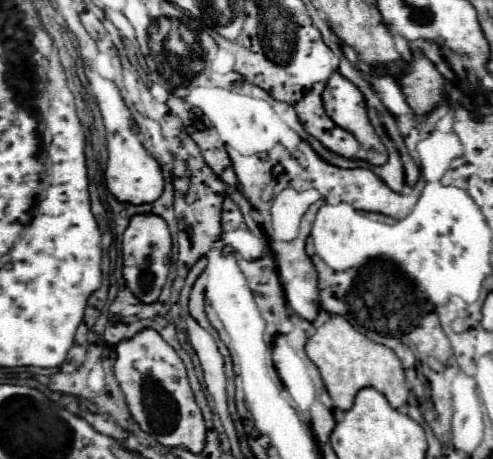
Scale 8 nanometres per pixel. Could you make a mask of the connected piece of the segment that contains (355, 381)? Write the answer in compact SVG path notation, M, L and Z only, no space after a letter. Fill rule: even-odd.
M331 315L331 319L323 323L313 337L309 337L305 353L319 367L325 389L331 395L333 405L341 411L351 407L357 391L363 387L373 387L383 393L395 409L407 403L409 389L405 387L405 373L399 357L389 347L367 339L341 315Z

